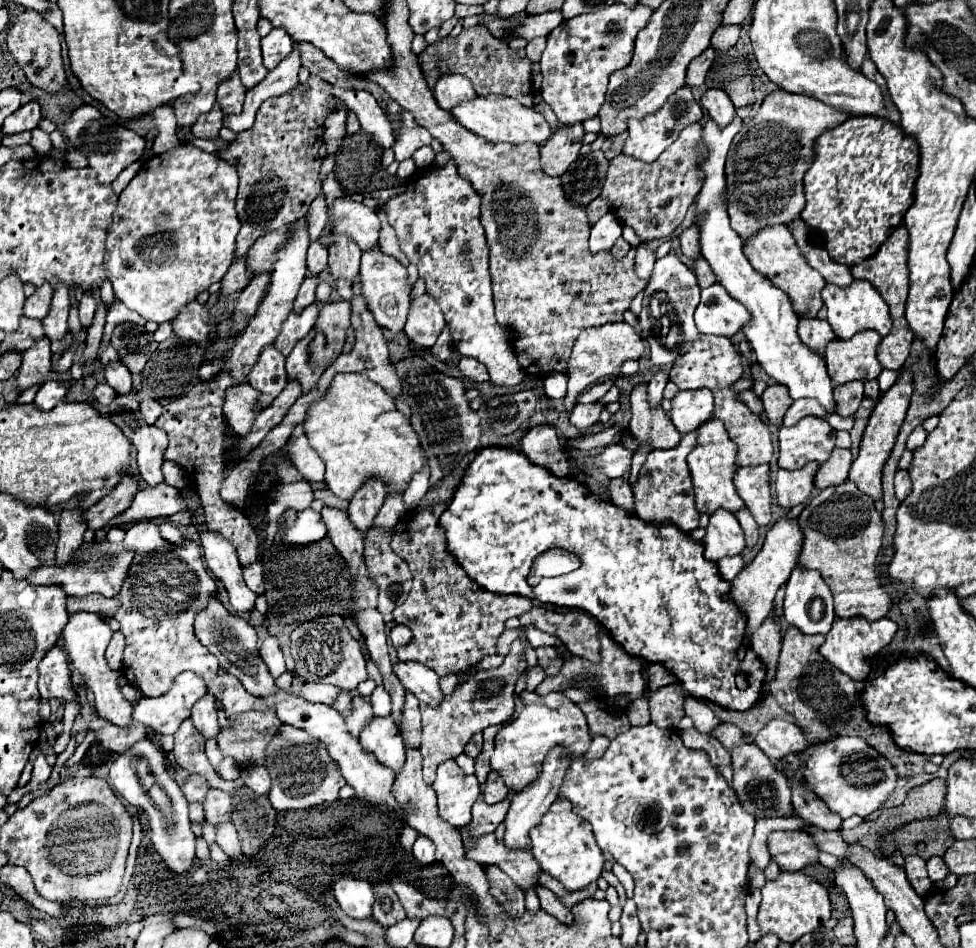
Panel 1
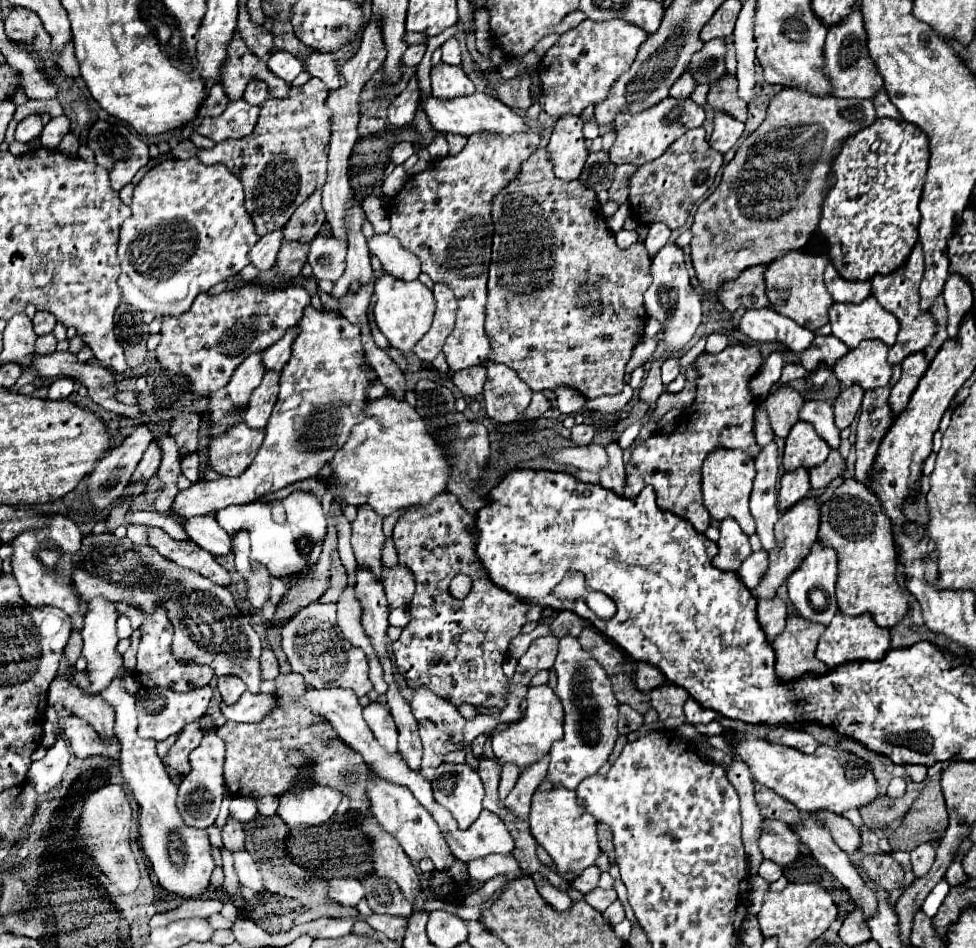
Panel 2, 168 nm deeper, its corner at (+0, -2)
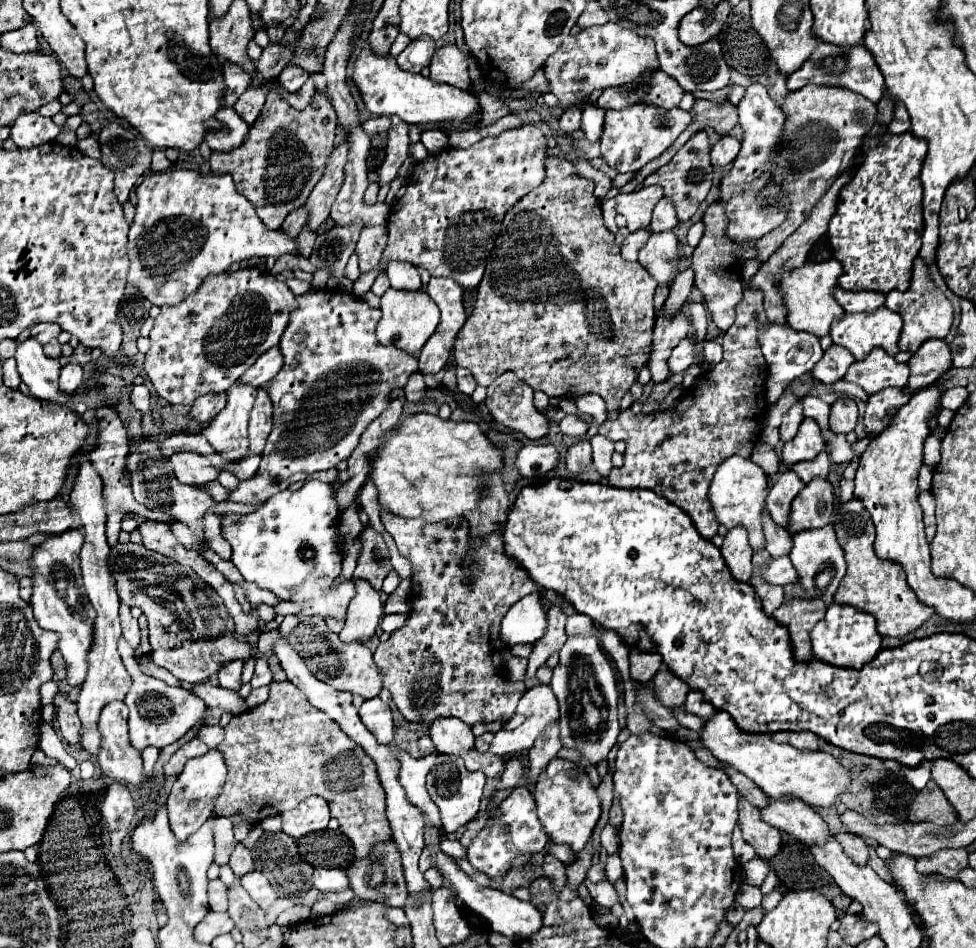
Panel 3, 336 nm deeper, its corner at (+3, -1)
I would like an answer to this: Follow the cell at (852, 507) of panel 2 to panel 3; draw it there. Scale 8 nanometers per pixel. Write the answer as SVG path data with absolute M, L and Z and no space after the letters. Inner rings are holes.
M851 499L847 503L841 503L833 513L833 525L847 559L847 573L835 593L837 603L853 605L855 609L871 613L877 619L877 631L889 637L909 635L935 615L935 611L923 605L913 593L913 589L907 585L905 571L901 569L901 565L895 565L893 561L883 561L875 555L873 521L869 521L869 513L861 509L861 501Z

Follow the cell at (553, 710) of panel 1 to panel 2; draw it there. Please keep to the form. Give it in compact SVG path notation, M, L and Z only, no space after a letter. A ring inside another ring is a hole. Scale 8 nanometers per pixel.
M536 686L536 688L528 688L524 716L516 724L512 724L506 730L492 736L492 750L494 750L494 756L502 764L510 762L510 764L516 764L520 770L524 770L530 764L544 758L548 754L550 746L560 738L564 738L562 702L550 686Z

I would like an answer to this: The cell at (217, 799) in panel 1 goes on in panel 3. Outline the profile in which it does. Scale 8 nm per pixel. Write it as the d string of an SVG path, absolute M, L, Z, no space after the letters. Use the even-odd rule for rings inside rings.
M237 843L237 847L233 849L233 855L231 855L231 869L237 877L243 877L251 871L255 871L255 865L253 865L253 859L251 859L251 851L247 847L243 847L241 843Z

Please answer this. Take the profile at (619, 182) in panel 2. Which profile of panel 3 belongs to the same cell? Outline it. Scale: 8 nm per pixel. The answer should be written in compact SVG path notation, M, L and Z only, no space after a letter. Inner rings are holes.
M699 99L699 101L695 101L691 113L693 113L691 125L689 125L689 127L675 139L675 143L673 143L669 149L665 149L653 163L647 163L647 165L639 171L639 175L637 175L629 185L625 185L625 187L621 189L623 193L635 191L635 189L643 183L643 179L645 179L647 175L651 175L653 171L657 171L659 167L663 167L665 163L669 163L671 157L685 145L685 141L689 141L689 139L693 137L693 133L699 133L699 131L703 131L705 127L711 127L711 129L715 129L719 135L729 135L729 131L737 125L737 109L735 109L729 101L725 101L725 103L711 103L711 101Z

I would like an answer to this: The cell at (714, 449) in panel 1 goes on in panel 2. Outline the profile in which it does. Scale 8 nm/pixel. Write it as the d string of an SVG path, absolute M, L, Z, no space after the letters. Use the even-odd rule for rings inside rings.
M716 448L712 450L704 464L702 464L702 502L704 508L710 512L712 518L724 520L724 518L734 518L744 534L754 534L754 518L748 510L748 498L752 492L752 480L754 480L754 460L748 458L740 450L728 450L728 448Z

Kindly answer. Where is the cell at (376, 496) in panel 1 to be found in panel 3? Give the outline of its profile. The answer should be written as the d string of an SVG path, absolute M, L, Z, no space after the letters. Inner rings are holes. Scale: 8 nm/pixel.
M371 527L363 529L359 539L363 543L363 551L361 551L353 577L369 581L375 591L381 591L383 579L393 569L391 561L389 561L389 549L387 549L383 537Z

